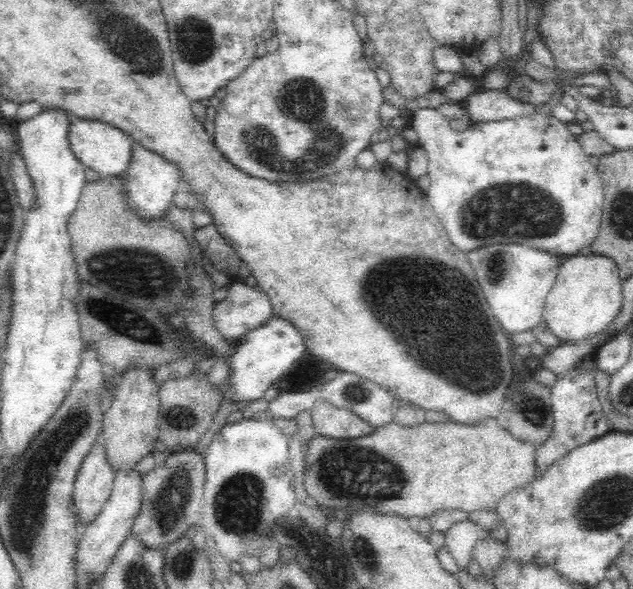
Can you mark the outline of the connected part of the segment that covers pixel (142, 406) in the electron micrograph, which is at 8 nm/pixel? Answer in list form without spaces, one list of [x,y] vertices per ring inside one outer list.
[[[130,370],[123,372],[113,406],[105,415],[102,425],[104,458],[109,471],[116,475],[130,472],[154,450],[157,438],[157,420],[159,416],[159,386],[150,372]]]

